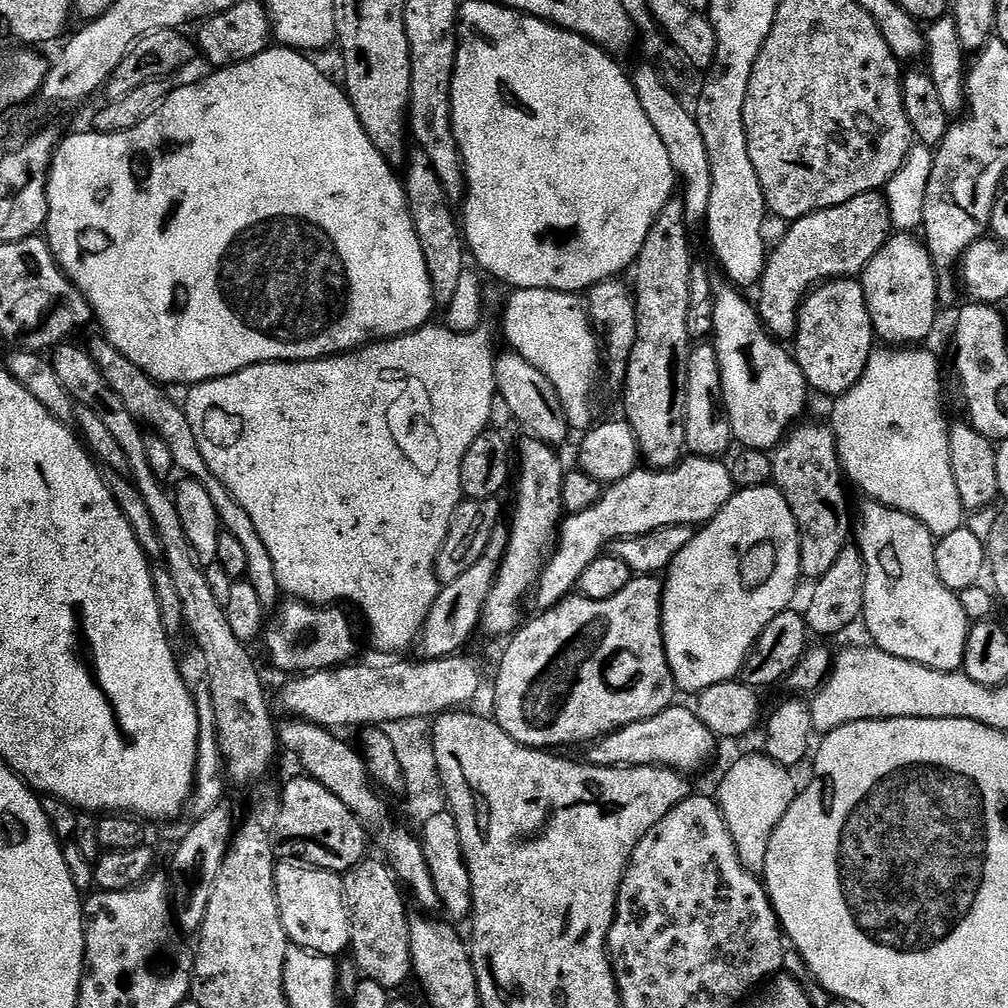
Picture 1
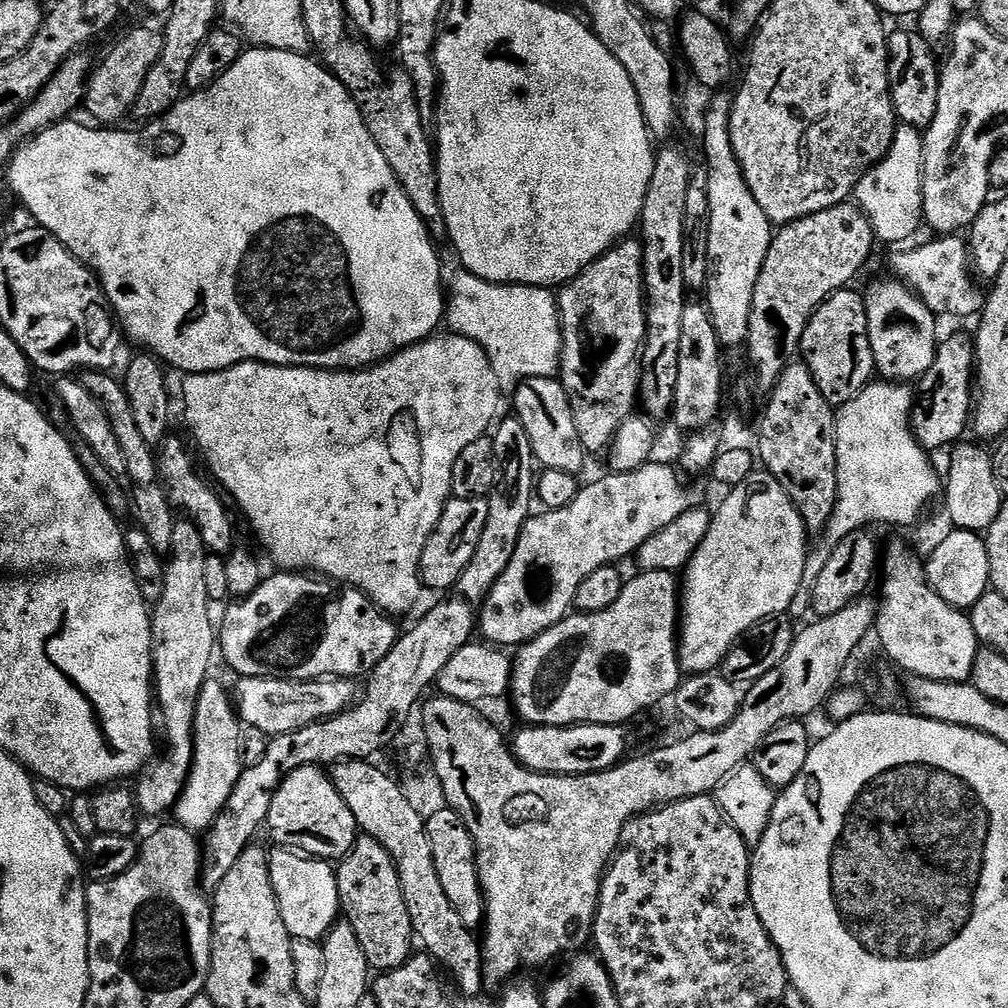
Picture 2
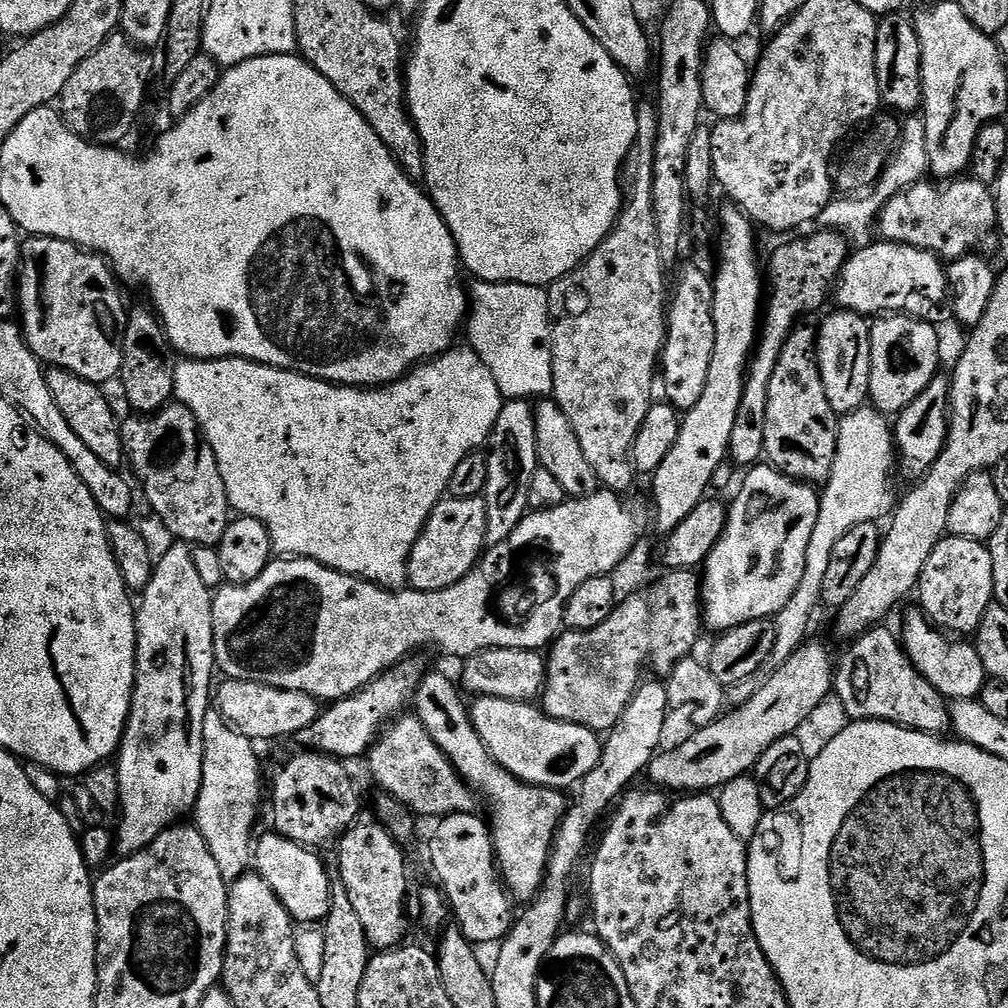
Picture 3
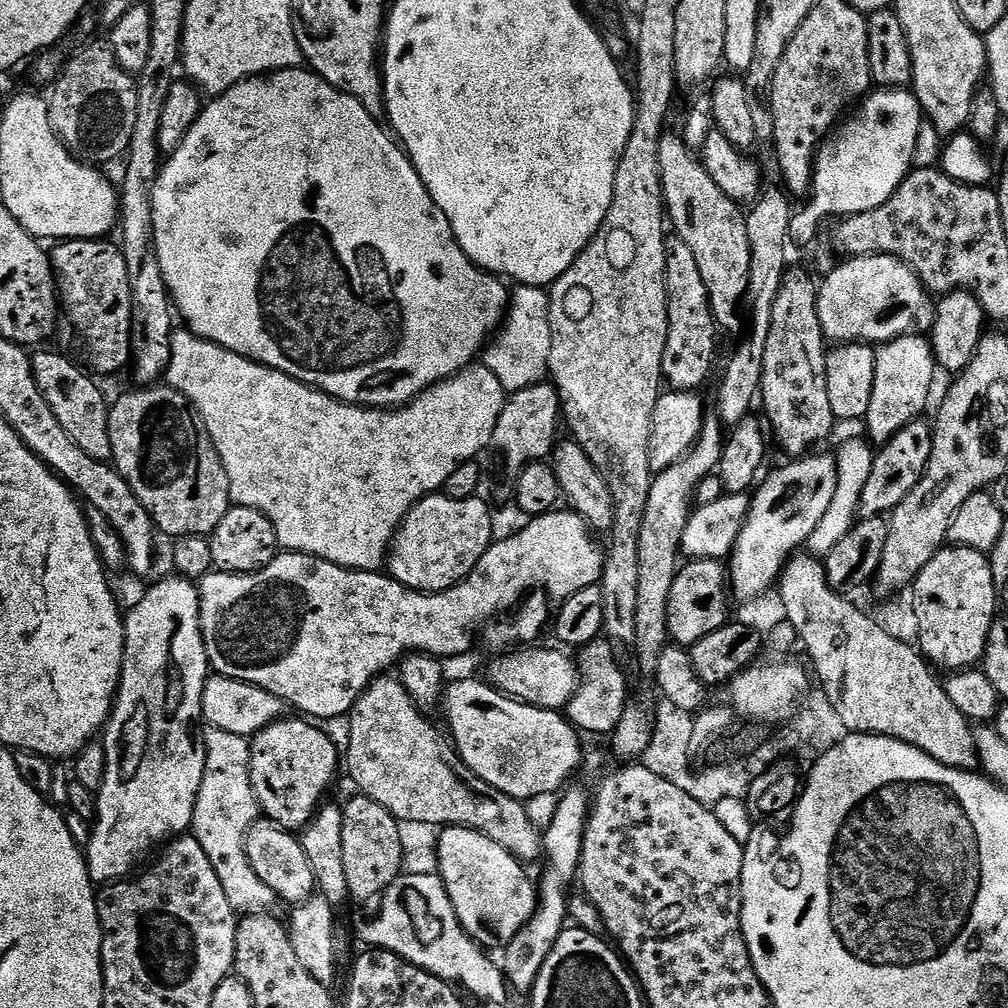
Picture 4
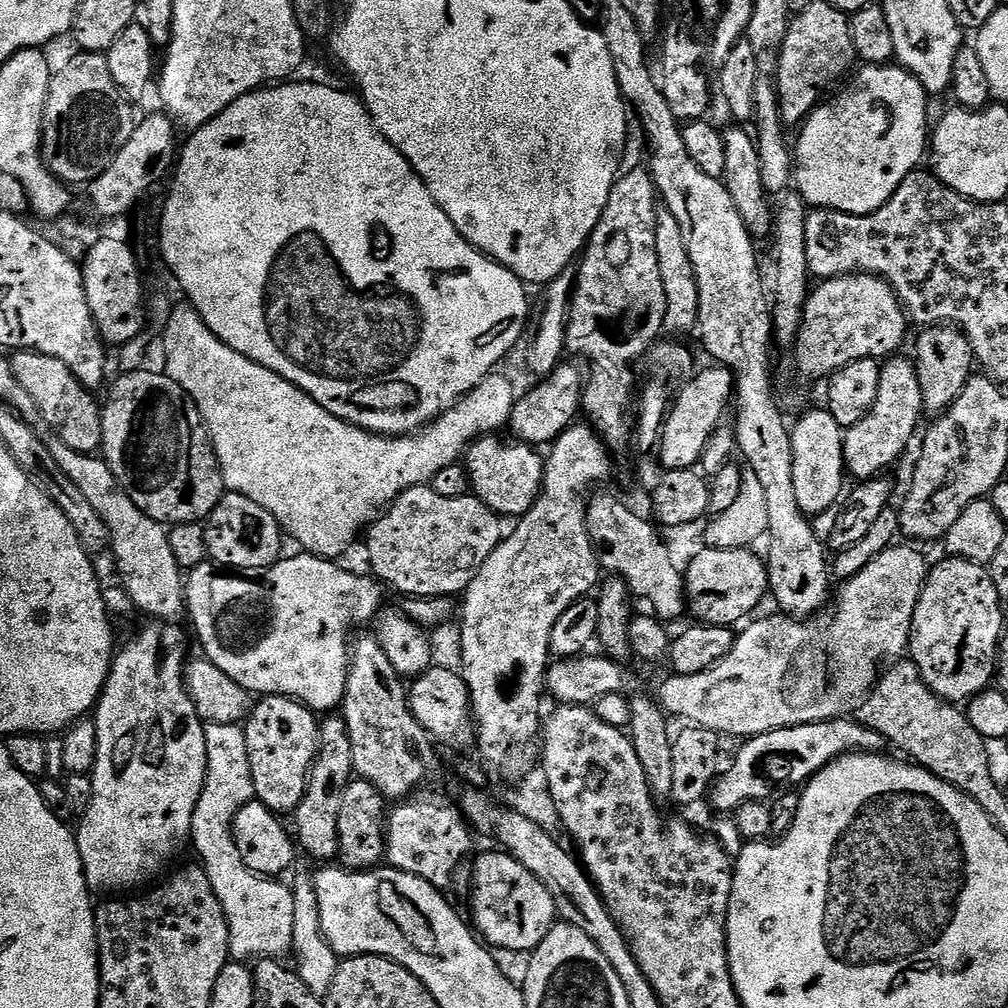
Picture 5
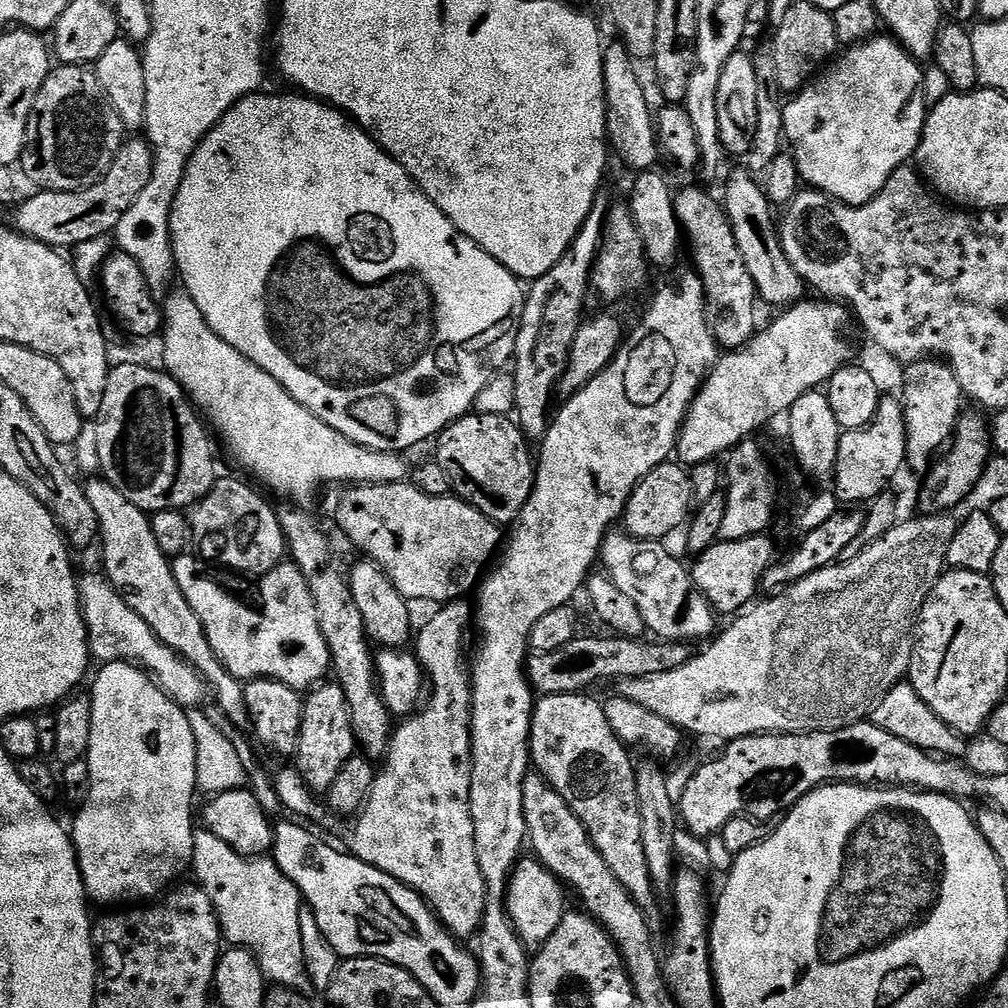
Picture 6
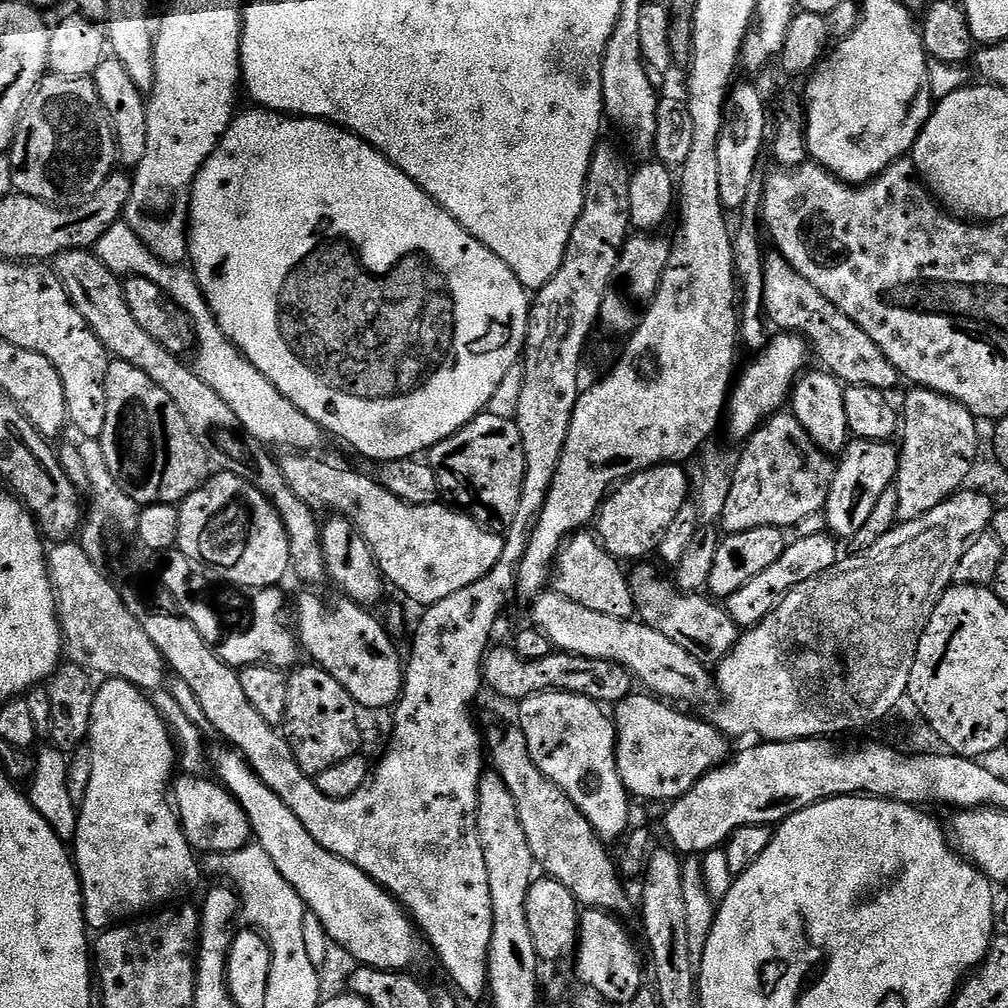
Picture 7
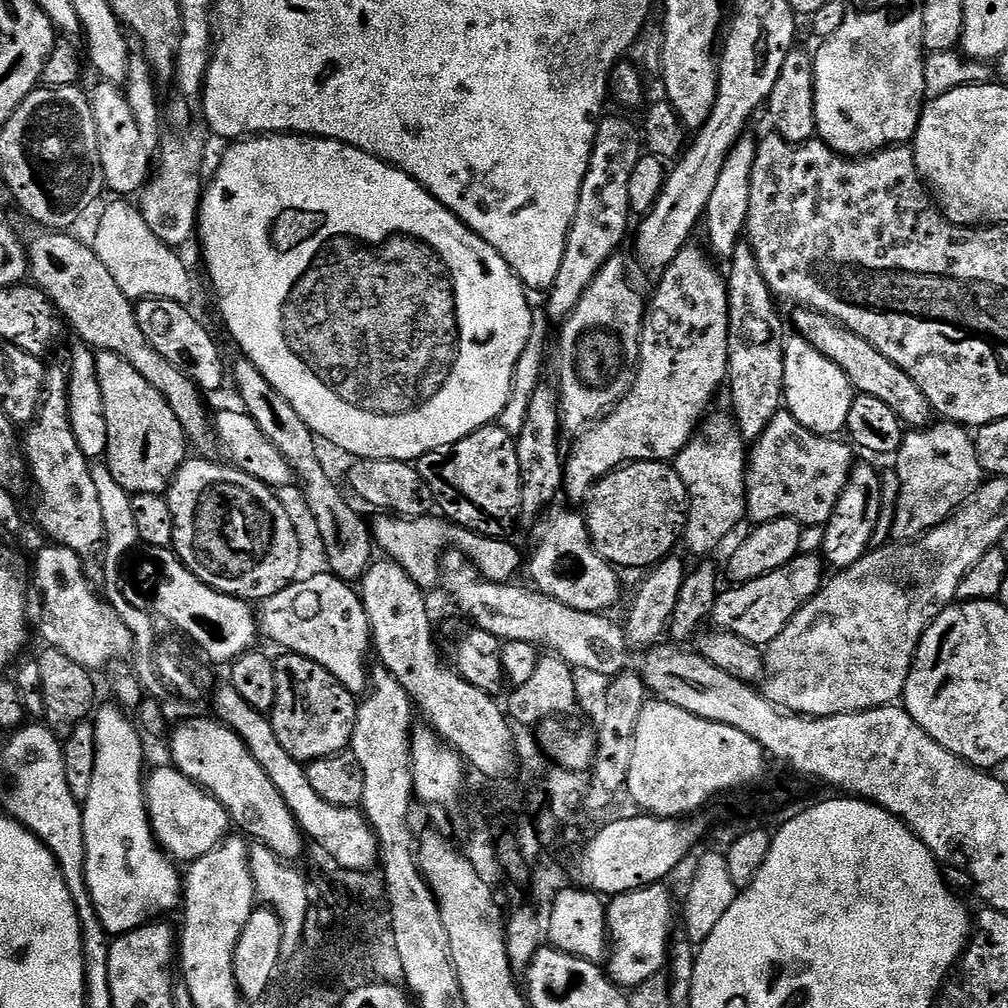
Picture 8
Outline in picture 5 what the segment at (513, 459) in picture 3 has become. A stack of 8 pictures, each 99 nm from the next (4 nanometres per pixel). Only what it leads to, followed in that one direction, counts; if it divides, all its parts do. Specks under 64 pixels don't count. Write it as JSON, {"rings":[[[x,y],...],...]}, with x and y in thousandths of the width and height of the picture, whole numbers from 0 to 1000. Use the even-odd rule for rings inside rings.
{"rings":[[[557,359],[546,372],[532,379],[521,393],[519,390],[513,396],[506,418],[507,432],[511,436],[529,442],[547,441],[560,430],[561,425],[566,425],[576,412],[581,373],[574,360],[563,360]]]}

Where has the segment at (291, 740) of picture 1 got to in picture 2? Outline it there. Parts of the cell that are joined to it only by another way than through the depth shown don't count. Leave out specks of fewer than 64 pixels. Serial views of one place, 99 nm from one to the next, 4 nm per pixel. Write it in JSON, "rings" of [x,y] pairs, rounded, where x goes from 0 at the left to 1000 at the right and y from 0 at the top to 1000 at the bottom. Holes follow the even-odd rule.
{"rings":[[[347,754],[338,756],[328,765],[329,777],[340,794],[351,808],[354,820],[362,828],[371,830],[387,844],[387,849],[392,853],[396,874],[399,880],[399,889],[403,894],[403,903],[407,906],[410,928],[421,937],[420,940],[441,962],[446,962],[455,982],[462,988],[472,988],[479,985],[479,939],[471,926],[459,918],[458,911],[451,906],[450,899],[442,888],[442,883],[436,874],[435,863],[431,858],[430,839],[424,823],[423,813],[407,798],[400,779],[395,778],[387,769],[375,762],[373,757],[362,754]]]}

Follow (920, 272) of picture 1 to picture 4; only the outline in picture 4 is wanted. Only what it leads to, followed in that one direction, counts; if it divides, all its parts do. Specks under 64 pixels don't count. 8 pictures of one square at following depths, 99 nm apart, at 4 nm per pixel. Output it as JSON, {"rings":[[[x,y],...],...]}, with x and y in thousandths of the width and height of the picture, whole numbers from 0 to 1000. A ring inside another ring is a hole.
{"rings":[[[920,332],[896,333],[869,345],[867,387],[863,391],[863,407],[859,407],[855,418],[856,424],[861,424],[860,436],[866,441],[876,442],[902,419],[912,417],[918,412],[917,404],[925,393],[929,369],[931,370],[929,353]]]}

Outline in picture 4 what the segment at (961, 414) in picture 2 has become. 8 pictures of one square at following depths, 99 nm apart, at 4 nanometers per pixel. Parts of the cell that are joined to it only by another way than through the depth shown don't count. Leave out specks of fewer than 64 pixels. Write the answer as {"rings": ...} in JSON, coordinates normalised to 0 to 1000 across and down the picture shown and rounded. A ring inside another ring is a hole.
{"rings":[[[917,415],[905,417],[866,451],[863,474],[859,474],[859,483],[855,486],[853,495],[852,515],[880,513],[897,497],[899,490],[903,490],[903,486],[911,482],[917,472],[925,445],[925,421],[919,418]]]}

